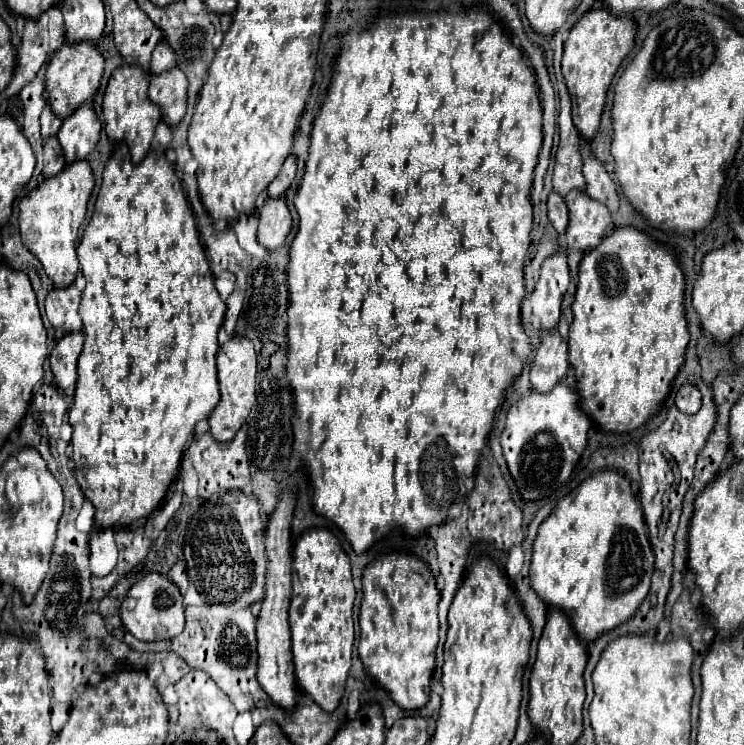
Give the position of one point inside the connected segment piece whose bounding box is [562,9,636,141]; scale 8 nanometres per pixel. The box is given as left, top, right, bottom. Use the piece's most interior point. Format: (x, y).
(599, 42)

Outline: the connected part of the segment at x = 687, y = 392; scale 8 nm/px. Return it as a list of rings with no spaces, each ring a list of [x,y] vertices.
[[[686,383],[678,389],[676,407],[682,409],[682,413],[696,413],[700,409],[700,403],[702,403],[702,395],[700,395],[696,385]]]

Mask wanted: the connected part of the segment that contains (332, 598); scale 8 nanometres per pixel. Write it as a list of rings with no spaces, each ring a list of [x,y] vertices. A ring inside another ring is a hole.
[[[326,529],[306,531],[294,545],[294,565],[292,565],[292,599],[290,599],[290,631],[292,631],[292,655],[296,667],[296,681],[306,695],[318,703],[318,707],[328,713],[340,705],[344,695],[344,685],[350,671],[352,645],[354,645],[354,621],[352,605],[356,599],[352,571],[348,555],[342,551],[340,541]]]

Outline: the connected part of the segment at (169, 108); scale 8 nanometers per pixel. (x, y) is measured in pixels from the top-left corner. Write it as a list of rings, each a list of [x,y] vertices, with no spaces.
[[[172,67],[170,71],[162,75],[148,75],[148,95],[154,103],[158,103],[162,117],[168,119],[168,123],[176,125],[182,121],[186,113],[186,89],[188,79],[182,73],[180,67]]]

